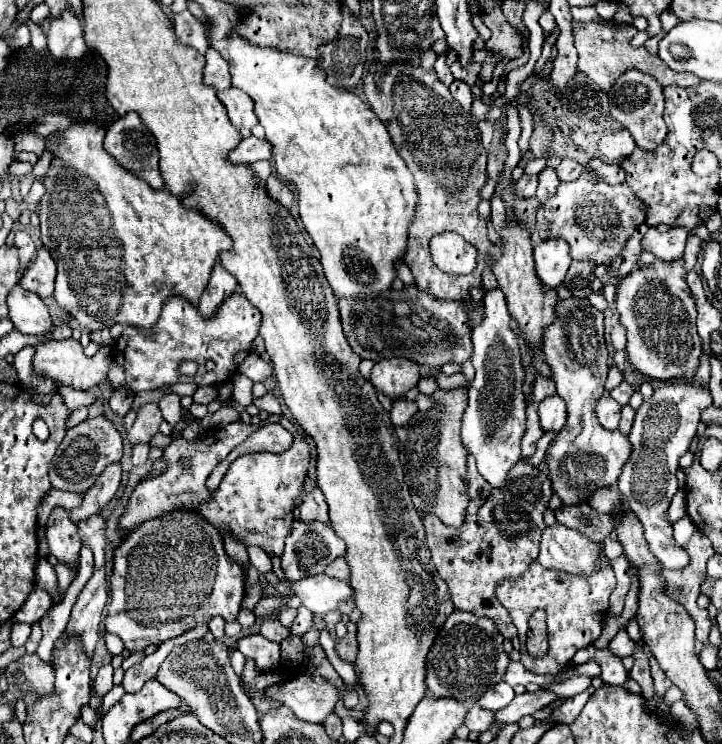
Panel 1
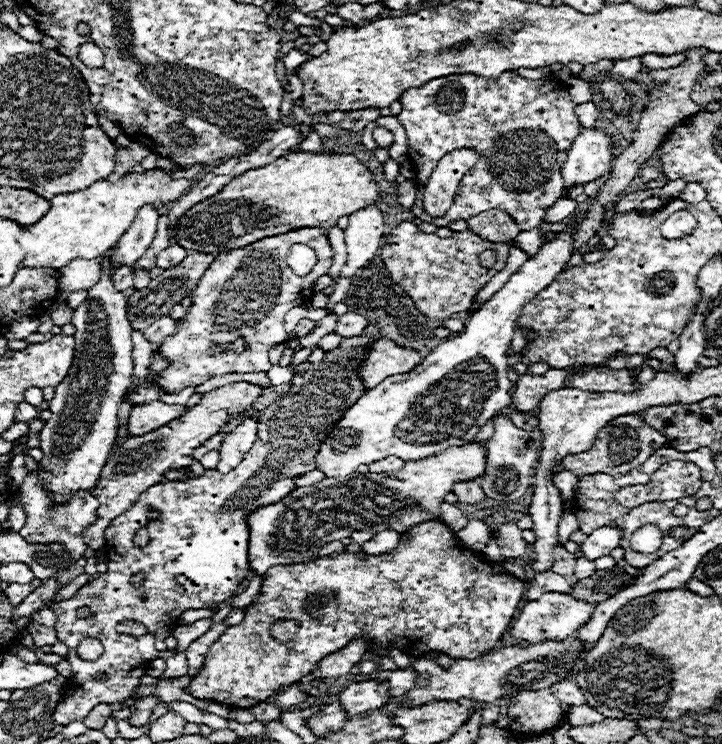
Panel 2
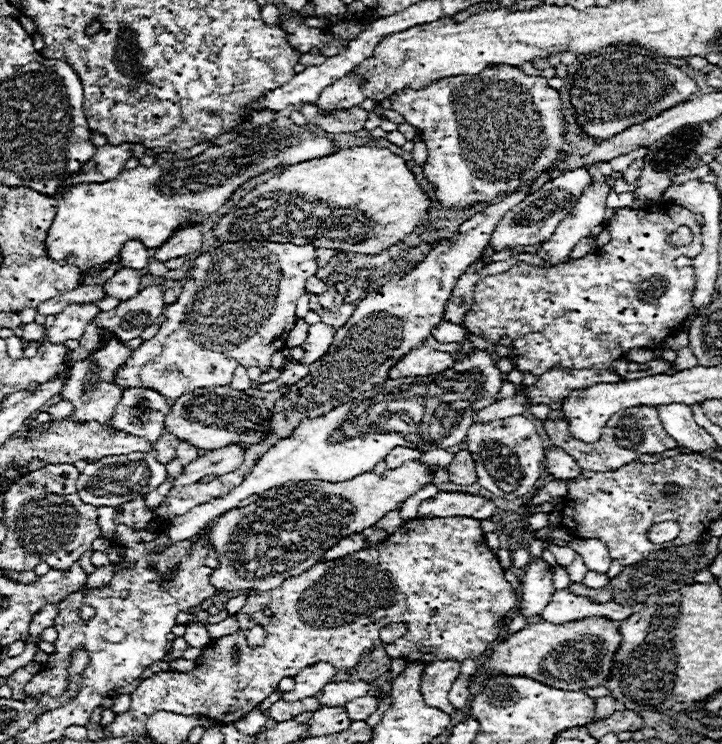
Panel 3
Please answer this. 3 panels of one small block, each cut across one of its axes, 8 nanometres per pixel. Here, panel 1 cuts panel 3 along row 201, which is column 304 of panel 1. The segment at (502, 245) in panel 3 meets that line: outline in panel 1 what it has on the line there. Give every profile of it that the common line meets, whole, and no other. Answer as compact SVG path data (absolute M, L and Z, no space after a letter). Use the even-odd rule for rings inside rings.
M294 520L294 530L292 530L292 534L286 538L286 548L284 548L280 566L282 566L284 578L286 578L288 582L298 582L300 578L322 574L324 568L328 566L328 562L336 560L338 556L344 556L344 552L346 552L344 542L334 534L332 526L324 526L324 524L320 524L320 522L304 524L302 520Z

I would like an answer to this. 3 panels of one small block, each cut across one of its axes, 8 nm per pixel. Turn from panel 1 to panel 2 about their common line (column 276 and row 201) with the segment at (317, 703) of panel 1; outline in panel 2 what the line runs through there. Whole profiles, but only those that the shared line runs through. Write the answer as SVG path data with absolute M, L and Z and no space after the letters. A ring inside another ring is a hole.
M690 182L690 184L682 190L682 194L680 194L678 198L686 200L688 204L696 204L696 202L702 202L702 200L706 198L706 190L704 190L704 188L700 188L700 184Z

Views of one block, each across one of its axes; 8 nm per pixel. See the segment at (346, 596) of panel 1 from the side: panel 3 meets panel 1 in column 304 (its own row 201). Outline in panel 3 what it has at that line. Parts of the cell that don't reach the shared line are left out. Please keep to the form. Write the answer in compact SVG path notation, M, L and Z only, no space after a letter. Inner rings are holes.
M592 180L592 184L582 190L574 212L570 212L570 216L566 216L566 220L562 220L562 224L556 228L554 236L550 236L550 240L542 244L538 256L554 266L566 262L576 242L588 236L594 226L600 226L604 222L604 214L608 208L606 198L610 192L612 188L606 182Z

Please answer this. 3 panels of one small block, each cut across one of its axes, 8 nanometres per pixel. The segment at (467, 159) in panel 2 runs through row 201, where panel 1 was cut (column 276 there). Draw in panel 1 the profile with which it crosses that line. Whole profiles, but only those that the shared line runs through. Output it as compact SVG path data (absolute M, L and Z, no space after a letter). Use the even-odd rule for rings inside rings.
M267 423L246 439L246 442L236 446L232 452L214 468L208 476L208 490L216 490L220 480L224 478L228 466L237 458L256 452L282 453L292 446L294 436L279 423Z

